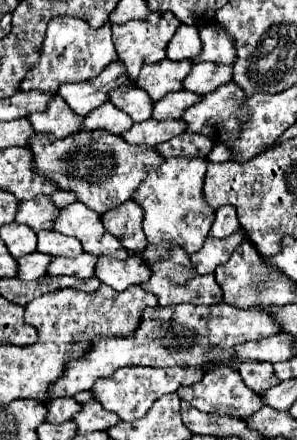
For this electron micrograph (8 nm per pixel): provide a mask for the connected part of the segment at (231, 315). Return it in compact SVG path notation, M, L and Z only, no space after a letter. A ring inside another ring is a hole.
M227 303L211 307L173 305L145 309L135 335L97 339L81 359L69 361L65 375L51 387L51 397L73 397L79 391L89 391L97 379L109 377L121 367L209 367L215 363L229 363L235 355L235 345L257 341L275 333L281 333L281 327L273 323L273 315L253 309L243 311Z

